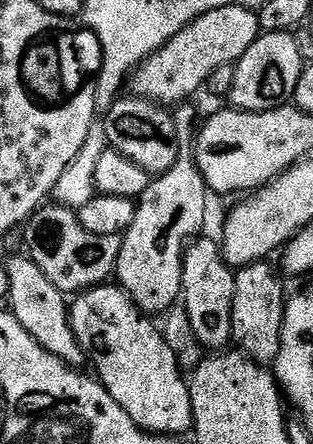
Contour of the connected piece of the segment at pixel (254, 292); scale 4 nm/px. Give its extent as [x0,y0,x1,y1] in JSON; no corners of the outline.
[232,261,288,367]

